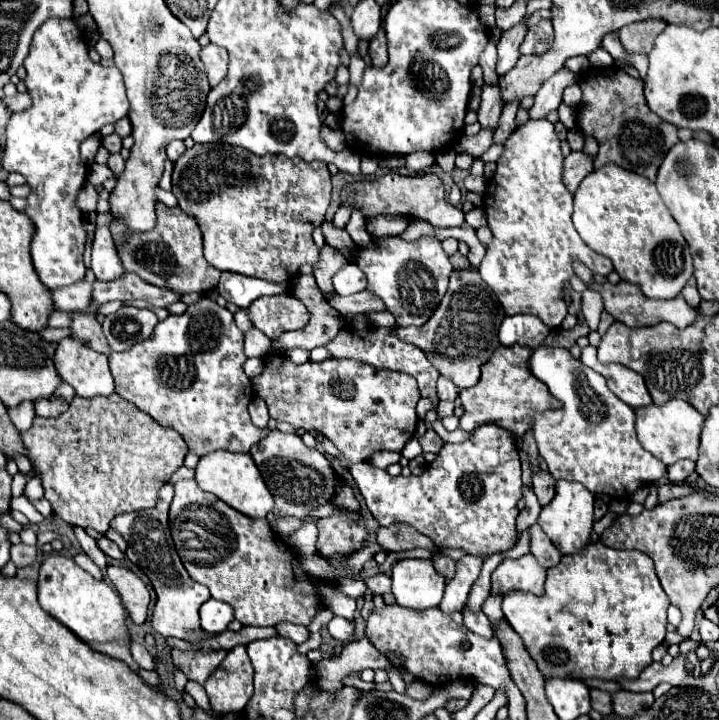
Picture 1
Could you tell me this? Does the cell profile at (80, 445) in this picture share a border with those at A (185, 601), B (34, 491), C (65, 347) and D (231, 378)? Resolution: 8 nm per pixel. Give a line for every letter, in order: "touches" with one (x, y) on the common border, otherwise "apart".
A: touches (140, 509)
B: touches (41, 483)
C: touches (101, 395)
D: touches (153, 418)

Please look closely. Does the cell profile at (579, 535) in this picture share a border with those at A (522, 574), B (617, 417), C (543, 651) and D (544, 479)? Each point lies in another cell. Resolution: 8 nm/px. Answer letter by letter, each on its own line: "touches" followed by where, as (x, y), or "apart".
A: apart
B: touches (578, 482)
C: touches (577, 550)
D: touches (553, 496)

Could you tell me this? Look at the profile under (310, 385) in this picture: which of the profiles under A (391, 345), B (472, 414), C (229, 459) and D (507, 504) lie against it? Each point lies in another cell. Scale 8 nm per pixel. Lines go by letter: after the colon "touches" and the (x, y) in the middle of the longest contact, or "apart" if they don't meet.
A: touches (383, 369)
B: apart
C: apart
D: touches (358, 463)

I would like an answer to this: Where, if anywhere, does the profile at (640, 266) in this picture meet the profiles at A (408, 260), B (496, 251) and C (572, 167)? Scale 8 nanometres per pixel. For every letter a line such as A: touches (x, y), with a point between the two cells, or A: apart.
A: apart
B: touches (583, 240)
C: touches (583, 178)

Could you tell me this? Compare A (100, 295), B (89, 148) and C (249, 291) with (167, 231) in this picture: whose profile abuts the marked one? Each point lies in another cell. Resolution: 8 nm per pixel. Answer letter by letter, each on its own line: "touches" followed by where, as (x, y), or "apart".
A: touches (152, 284)
B: apart
C: touches (219, 279)

